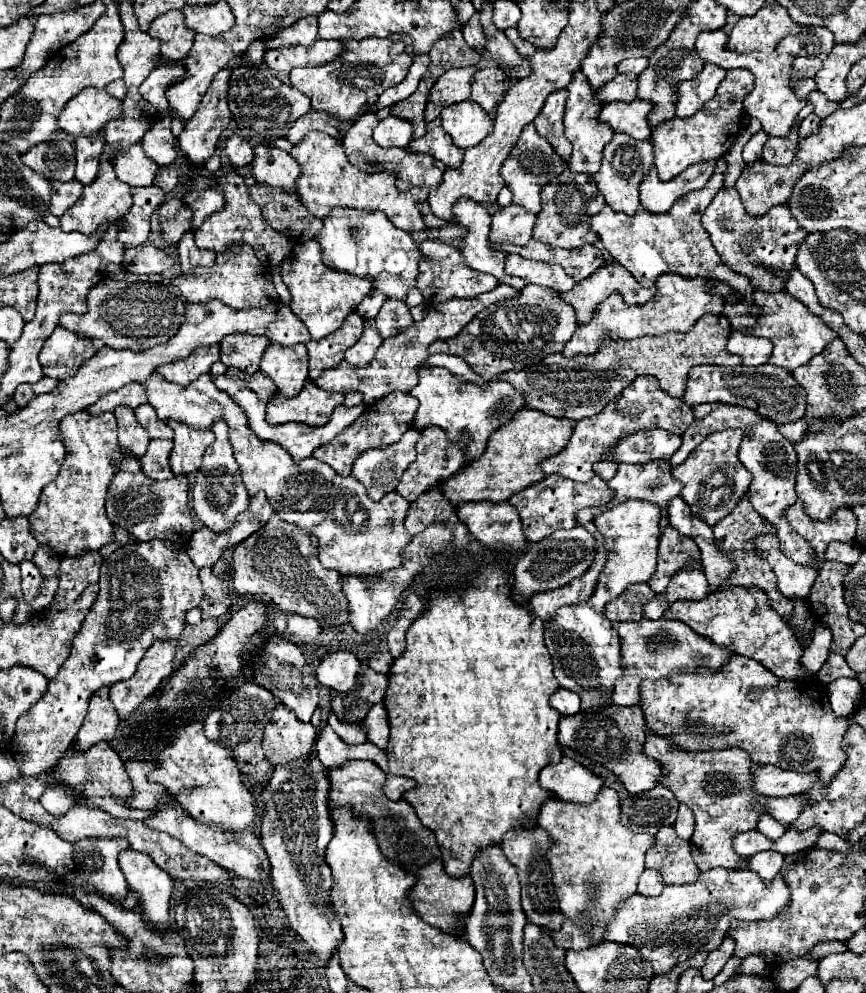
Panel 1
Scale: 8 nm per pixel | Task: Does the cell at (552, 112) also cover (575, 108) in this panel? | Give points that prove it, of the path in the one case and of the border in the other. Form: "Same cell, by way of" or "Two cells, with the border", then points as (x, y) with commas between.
Two cells, with the border (567, 89), (568, 98), (565, 104), (563, 126), (564, 135), (572, 143), (573, 147), (572, 154), (567, 162)

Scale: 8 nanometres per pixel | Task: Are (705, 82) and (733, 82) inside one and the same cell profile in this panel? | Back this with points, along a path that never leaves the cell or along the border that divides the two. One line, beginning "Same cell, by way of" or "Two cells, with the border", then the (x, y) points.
Two cells, with the border (675, 116), (681, 118), (691, 117), (696, 111), (701, 110), (707, 102), (710, 102), (710, 99), (714, 98), (718, 85), (726, 77), (728, 70)

